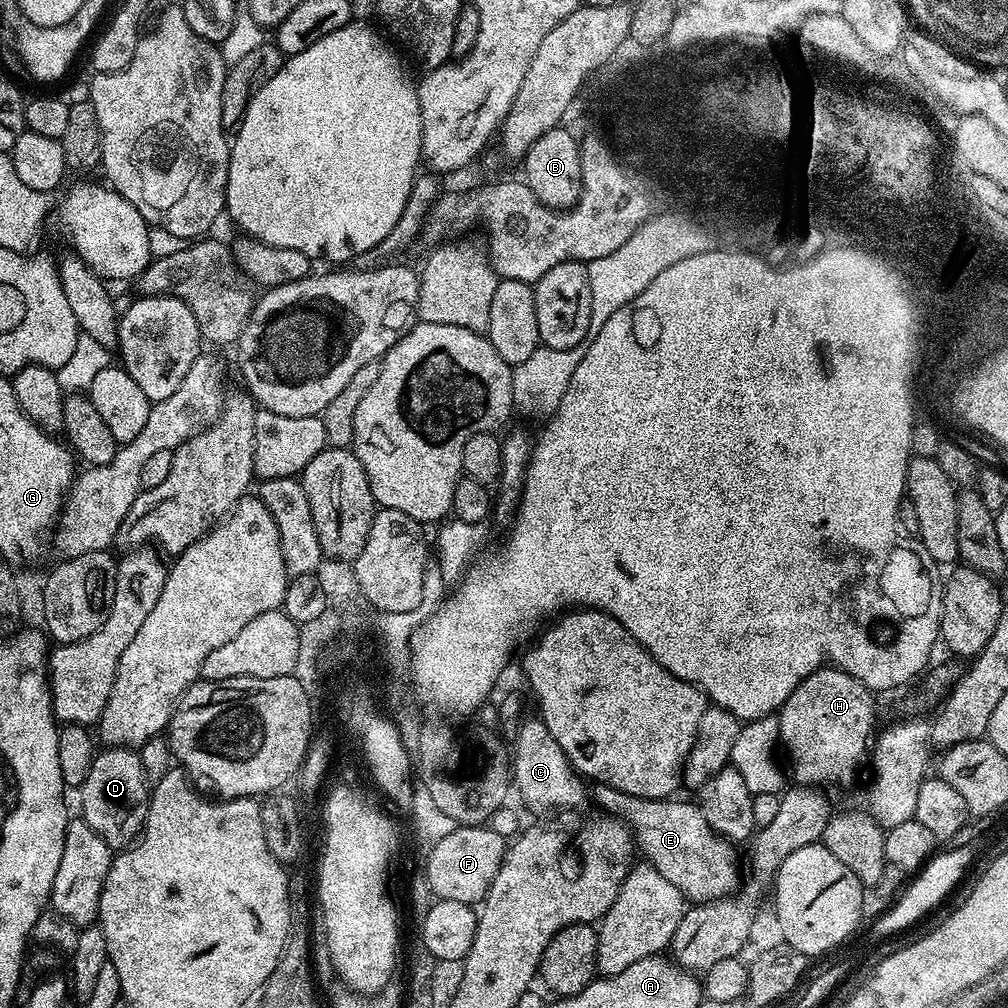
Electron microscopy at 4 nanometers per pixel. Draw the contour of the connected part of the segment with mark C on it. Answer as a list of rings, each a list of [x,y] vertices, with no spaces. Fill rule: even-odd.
[[[532,714],[520,721],[510,772],[514,777],[515,789],[524,797],[525,805],[532,807],[533,804],[536,808],[576,808],[586,800],[585,781],[566,758],[562,746],[554,742],[554,734],[546,730],[539,715]]]

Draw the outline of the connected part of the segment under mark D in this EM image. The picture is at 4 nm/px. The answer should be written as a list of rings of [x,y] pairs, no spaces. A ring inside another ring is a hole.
[[[108,746],[97,751],[90,774],[86,774],[86,782],[80,785],[78,795],[79,815],[109,848],[123,850],[129,847],[144,830],[150,799],[150,784],[139,751],[132,746]]]

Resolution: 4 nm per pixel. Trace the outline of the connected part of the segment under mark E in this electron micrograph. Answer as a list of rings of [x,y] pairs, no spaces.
[[[596,784],[593,789],[593,792],[592,789],[590,792],[590,800],[593,800],[600,807],[597,809],[623,820],[632,829],[635,843],[642,856],[644,852],[643,859],[656,867],[658,872],[662,874],[662,878],[666,878],[666,882],[674,882],[674,886],[678,886],[678,890],[684,895],[685,901],[718,900],[733,895],[741,887],[742,875],[740,876],[740,868],[736,865],[736,852],[732,849],[735,847],[723,836],[716,835],[710,822],[706,822],[699,803],[687,804],[684,800],[676,800],[677,798],[651,800],[641,796],[631,796],[605,784]]]

